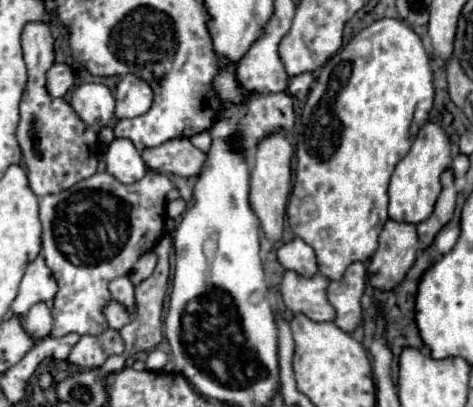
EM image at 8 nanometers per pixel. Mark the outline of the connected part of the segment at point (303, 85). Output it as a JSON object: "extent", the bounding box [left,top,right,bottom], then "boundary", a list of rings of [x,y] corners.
{"extent":[288,72,314,102],"boundary":[[[308,72],[306,74],[300,74],[300,76],[294,76],[288,82],[288,94],[304,102],[308,98],[308,92],[310,92],[310,84],[312,82],[314,82],[314,78]]]}

